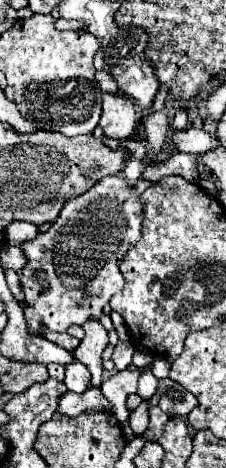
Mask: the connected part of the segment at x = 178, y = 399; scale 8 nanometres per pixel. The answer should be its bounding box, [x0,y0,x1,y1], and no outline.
[158,378,198,416]

